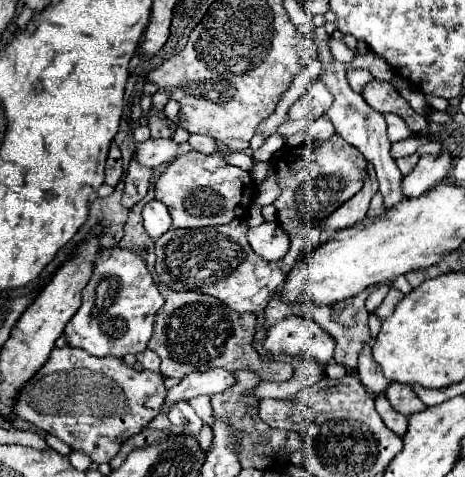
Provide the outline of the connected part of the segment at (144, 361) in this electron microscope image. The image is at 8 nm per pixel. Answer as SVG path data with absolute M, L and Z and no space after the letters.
M145 350L143 354L139 354L139 364L145 368L145 370L151 370L151 372L159 372L159 364L161 364L161 358L153 352L153 350Z

